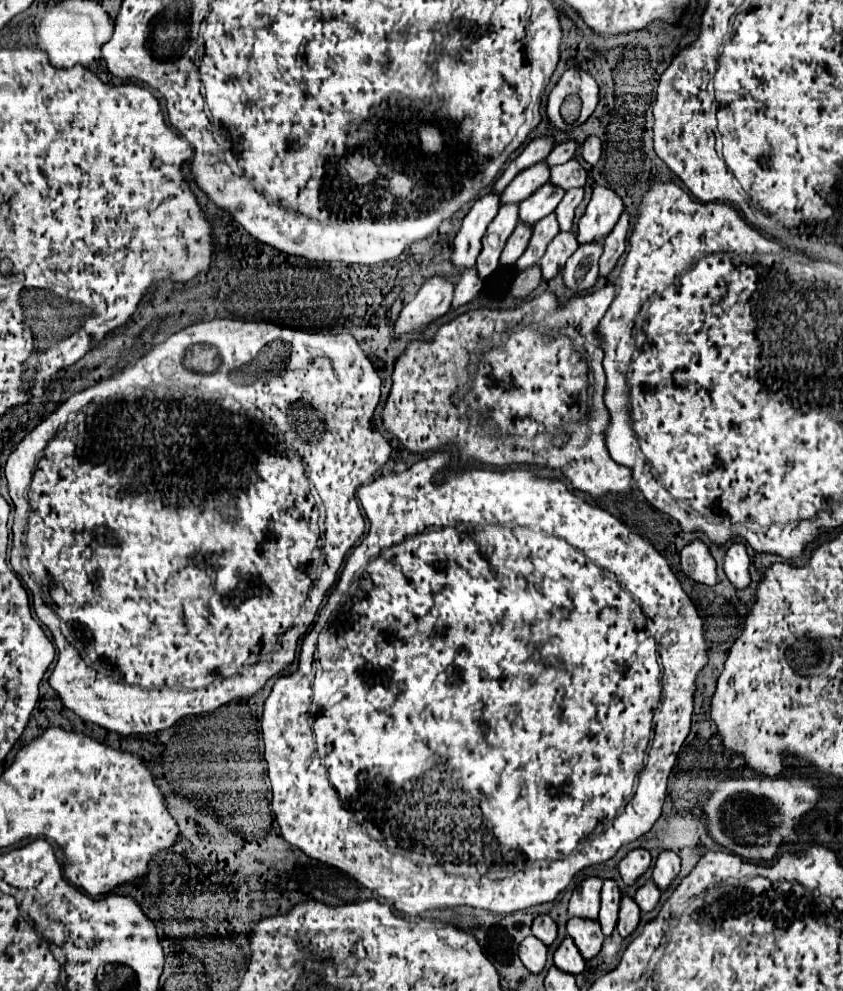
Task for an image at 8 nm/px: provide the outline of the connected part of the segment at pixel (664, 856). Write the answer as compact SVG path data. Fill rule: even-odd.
M662 850L656 858L654 870L652 870L652 880L658 884L660 890L666 890L674 876L680 870L680 856L672 850Z

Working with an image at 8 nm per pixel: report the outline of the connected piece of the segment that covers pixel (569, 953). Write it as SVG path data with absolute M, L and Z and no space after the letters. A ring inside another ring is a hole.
M566 936L560 946L554 952L554 964L564 970L564 972L572 972L572 974L580 974L584 970L584 958L578 952L576 944L570 940L570 936Z

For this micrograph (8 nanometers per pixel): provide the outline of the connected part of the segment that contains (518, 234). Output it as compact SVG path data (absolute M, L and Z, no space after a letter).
M518 222L516 230L514 230L512 236L508 238L506 248L504 248L502 256L500 256L500 264L512 266L512 264L522 256L522 252L526 250L530 236L532 236L532 228L526 226L526 224L522 224L522 222Z

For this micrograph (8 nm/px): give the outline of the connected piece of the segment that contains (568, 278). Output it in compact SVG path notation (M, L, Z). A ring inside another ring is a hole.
M594 240L590 244L580 244L578 250L568 258L564 266L564 282L566 288L572 290L572 294L584 294L594 286L602 250L602 240Z

